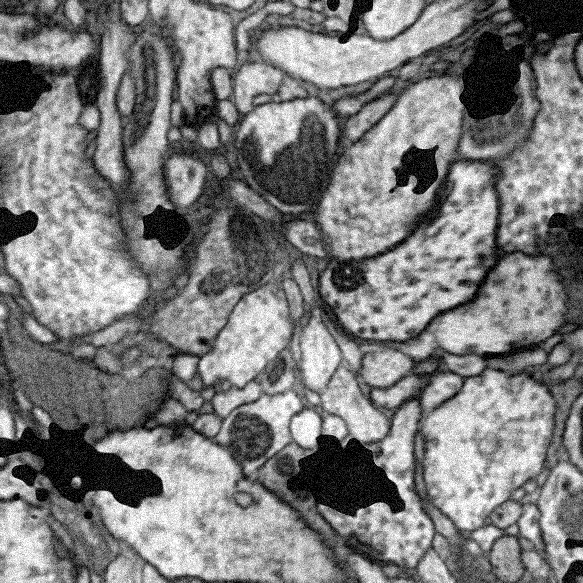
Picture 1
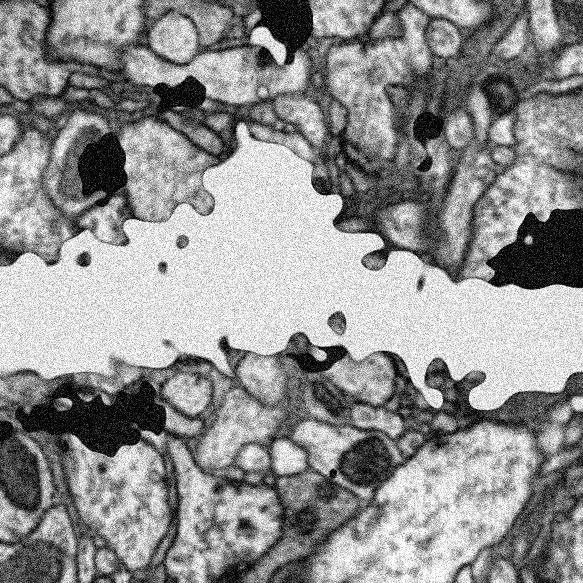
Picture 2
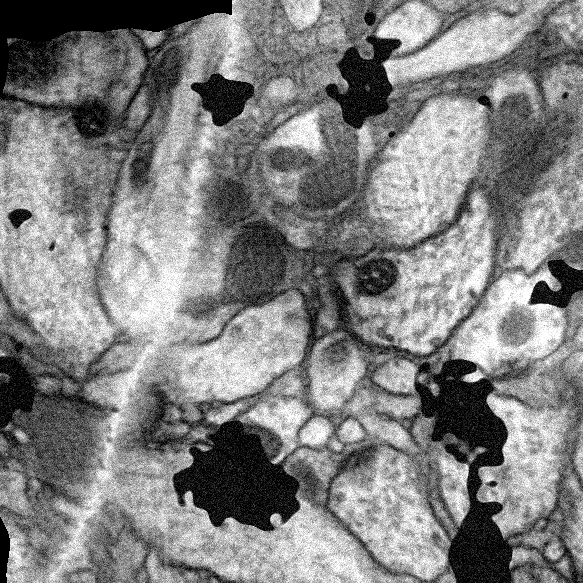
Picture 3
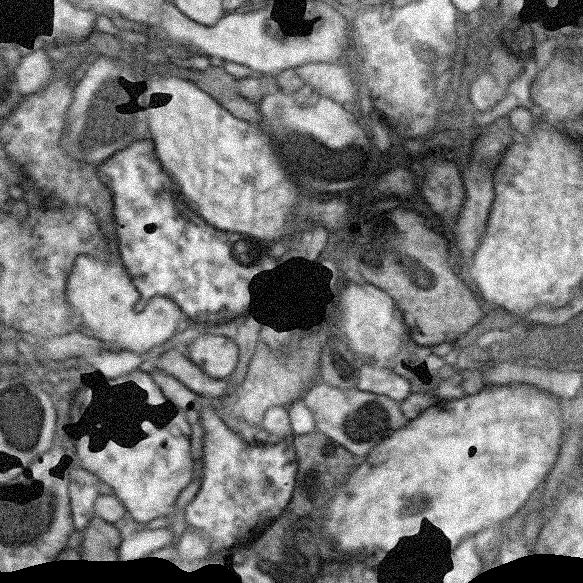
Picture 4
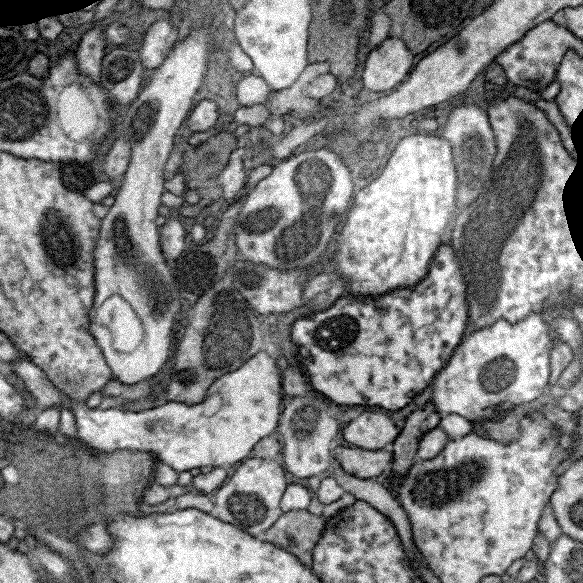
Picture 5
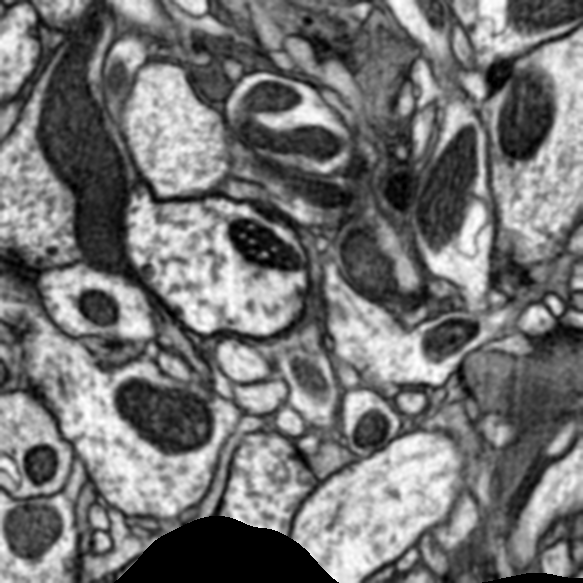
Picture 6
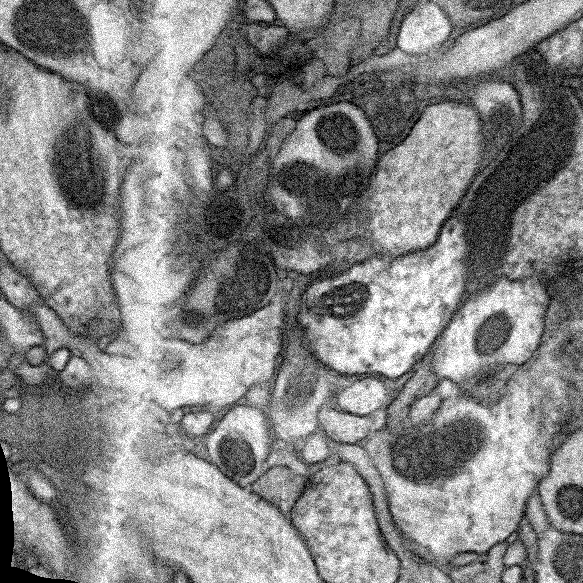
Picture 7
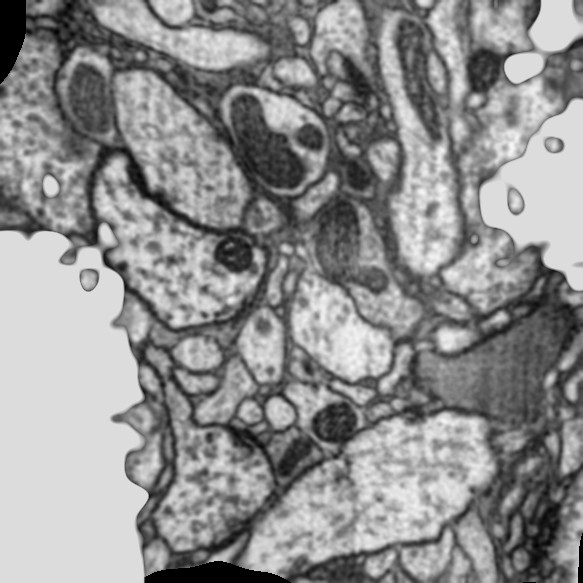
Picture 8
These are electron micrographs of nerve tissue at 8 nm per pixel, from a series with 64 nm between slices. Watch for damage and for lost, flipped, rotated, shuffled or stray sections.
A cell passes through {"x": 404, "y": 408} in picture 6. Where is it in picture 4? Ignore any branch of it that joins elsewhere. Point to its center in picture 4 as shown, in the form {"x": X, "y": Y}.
{"x": 373, "y": 379}

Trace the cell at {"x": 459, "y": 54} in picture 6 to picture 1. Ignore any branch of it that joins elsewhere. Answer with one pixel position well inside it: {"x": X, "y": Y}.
{"x": 126, "y": 100}

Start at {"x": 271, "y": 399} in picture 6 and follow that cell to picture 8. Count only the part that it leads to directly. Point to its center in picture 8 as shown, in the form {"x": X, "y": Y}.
{"x": 200, "y": 384}

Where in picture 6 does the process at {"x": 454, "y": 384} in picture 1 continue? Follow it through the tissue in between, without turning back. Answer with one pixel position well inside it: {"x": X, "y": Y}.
{"x": 172, "y": 363}

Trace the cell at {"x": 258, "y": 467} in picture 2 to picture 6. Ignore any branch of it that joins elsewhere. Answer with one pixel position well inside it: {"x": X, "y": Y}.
{"x": 288, "y": 421}

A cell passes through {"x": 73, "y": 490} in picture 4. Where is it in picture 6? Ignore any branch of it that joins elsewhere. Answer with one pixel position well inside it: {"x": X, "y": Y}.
{"x": 100, "y": 545}

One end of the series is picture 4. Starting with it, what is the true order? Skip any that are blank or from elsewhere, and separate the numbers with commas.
4, 2, 1, 8, 3, 5, 7, 6

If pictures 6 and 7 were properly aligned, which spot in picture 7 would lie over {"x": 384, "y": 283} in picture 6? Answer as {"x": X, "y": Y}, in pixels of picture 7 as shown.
{"x": 227, "y": 304}

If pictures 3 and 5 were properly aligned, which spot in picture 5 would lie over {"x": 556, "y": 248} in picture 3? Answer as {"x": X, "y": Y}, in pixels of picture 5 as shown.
{"x": 537, "y": 299}

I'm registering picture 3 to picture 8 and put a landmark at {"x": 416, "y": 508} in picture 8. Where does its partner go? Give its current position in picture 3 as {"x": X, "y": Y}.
{"x": 181, "y": 534}

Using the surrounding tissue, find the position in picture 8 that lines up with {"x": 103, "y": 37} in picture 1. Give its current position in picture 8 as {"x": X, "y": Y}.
{"x": 467, "y": 18}

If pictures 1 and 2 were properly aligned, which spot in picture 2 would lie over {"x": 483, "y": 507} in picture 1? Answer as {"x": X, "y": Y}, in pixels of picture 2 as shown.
{"x": 123, "y": 549}

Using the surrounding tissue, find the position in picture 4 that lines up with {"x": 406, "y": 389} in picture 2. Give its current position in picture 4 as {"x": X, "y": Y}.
{"x": 416, "y": 355}

